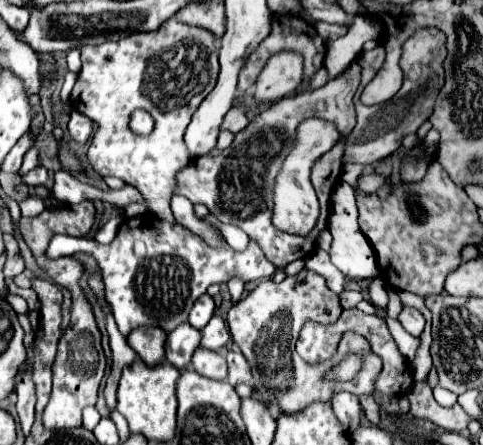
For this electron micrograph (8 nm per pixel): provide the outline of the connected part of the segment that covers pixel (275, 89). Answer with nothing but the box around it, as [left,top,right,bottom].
[255,51,303,105]

